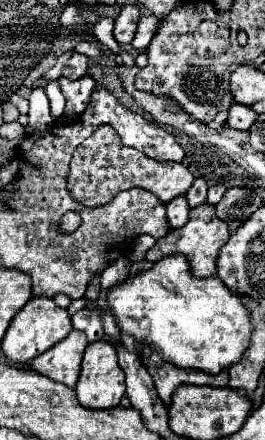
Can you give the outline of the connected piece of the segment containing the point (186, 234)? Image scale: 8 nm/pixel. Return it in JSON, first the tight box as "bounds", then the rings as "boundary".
{"bounds":[146,203,230,277],"boundary":[[[202,203],[190,211],[190,221],[184,227],[172,229],[166,237],[160,237],[156,241],[156,245],[152,249],[148,249],[146,259],[150,263],[154,263],[170,253],[184,253],[188,257],[192,273],[196,277],[212,277],[212,275],[216,275],[218,253],[220,253],[222,245],[228,241],[228,237],[230,237],[230,227],[220,217],[216,217],[216,207],[210,203]]]}

